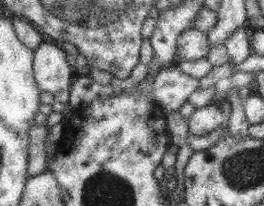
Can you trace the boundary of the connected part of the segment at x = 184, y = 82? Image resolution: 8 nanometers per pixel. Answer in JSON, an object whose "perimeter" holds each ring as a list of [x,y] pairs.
{"perimeter":[[[175,66],[159,69],[151,84],[151,99],[164,113],[178,111],[199,85],[198,79]]]}

